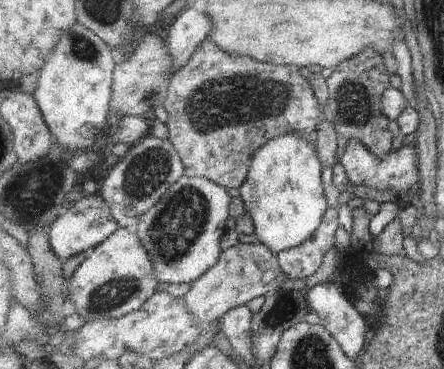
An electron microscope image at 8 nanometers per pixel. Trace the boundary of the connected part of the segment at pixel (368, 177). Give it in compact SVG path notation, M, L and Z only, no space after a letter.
M352 139L345 147L341 165L346 169L348 179L354 186L362 185L379 191L391 190L398 197L403 193L408 195L408 199L410 199L410 194L420 195L418 160L418 154L414 152L413 143L394 149L386 159L380 159L366 145L363 145L362 141Z

